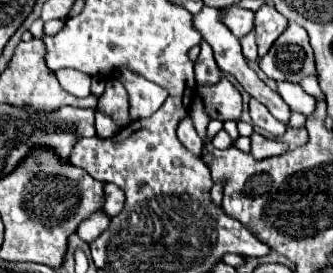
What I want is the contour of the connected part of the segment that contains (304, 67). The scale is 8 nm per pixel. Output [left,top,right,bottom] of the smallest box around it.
[259,23,315,83]

